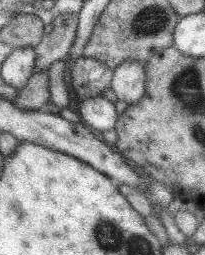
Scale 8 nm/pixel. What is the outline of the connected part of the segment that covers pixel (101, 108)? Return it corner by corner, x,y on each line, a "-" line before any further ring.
103,96
87,98
78,103
80,122
90,127
96,134
115,127
117,114
114,103

